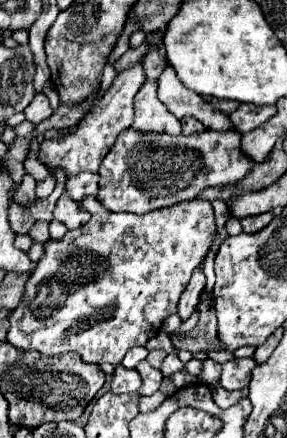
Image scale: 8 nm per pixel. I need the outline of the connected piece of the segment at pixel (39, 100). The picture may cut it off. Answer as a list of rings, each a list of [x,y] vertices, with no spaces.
[[[37,94],[33,98],[33,102],[29,104],[29,108],[25,108],[25,116],[33,124],[39,124],[41,120],[49,118],[51,114],[53,114],[53,110],[49,108],[49,98],[45,94]]]

